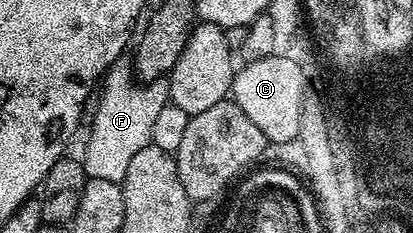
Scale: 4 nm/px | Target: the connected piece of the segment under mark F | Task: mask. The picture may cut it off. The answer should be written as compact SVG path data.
M122 56L105 73L96 102L97 115L93 118L93 127L89 130L89 143L85 146L85 158L83 157L85 173L89 178L124 183L127 164L131 164L139 148L152 143L159 111L170 105L168 81L165 78L157 78L154 82L139 84L130 59Z

